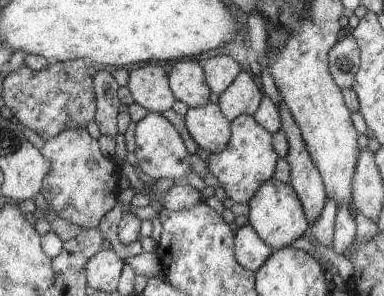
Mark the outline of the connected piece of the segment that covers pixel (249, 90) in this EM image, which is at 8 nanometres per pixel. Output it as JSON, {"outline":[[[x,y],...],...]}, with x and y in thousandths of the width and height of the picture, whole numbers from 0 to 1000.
{"outline":[[[625,243],[612,277],[570,324],[568,355],[596,409],[617,392],[659,389],[677,358],[682,304],[667,291],[651,243]]]}

